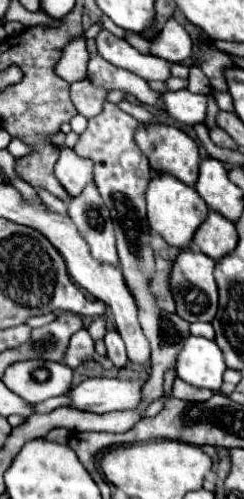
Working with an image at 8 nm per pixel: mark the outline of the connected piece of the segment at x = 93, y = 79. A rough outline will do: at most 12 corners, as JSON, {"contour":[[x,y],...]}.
{"contour":[[101,56],[89,60],[87,80],[123,90],[137,102],[163,110],[163,96],[143,78]]}

